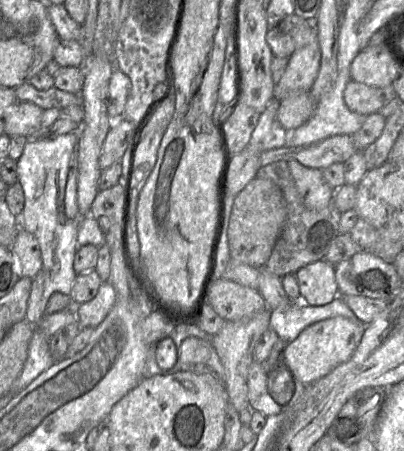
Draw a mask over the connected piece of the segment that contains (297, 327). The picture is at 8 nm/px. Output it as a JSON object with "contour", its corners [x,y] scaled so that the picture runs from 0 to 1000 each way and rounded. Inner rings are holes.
{"contour":[[[842,652],[817,672],[797,678],[770,678],[750,667],[725,667],[703,687],[671,687],[666,727],[678,732],[693,752],[718,761],[762,723],[827,703],[884,710]]]}

